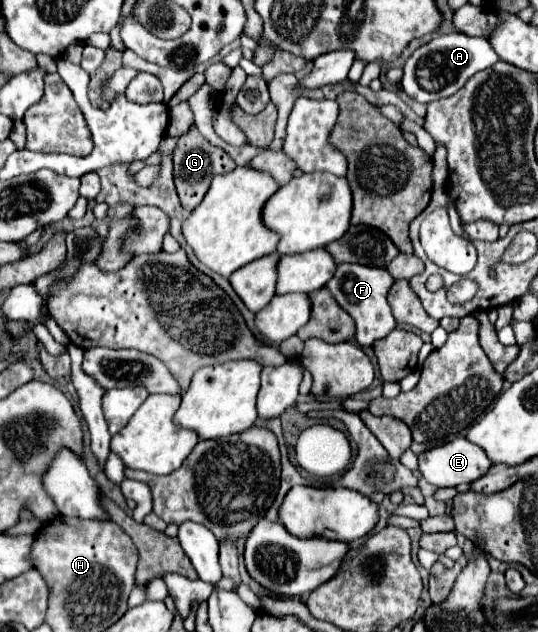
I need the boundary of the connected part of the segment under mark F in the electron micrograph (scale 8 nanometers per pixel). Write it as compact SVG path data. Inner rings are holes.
M352 263L338 265L334 277L326 283L336 303L354 317L356 341L364 347L374 345L374 341L378 339L384 339L396 327L396 319L386 303L386 293L392 287L392 283L394 279L384 267L366 267L366 265L352 265Z

